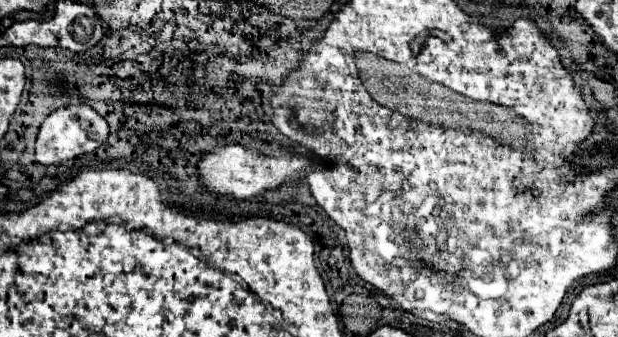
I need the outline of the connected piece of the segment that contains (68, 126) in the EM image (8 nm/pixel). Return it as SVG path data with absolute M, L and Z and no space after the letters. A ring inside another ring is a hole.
M68 105L68 107L56 109L42 123L36 139L36 161L42 165L52 165L52 163L76 159L84 153L94 153L98 145L104 143L106 139L108 139L108 123L102 115L98 115L88 105Z

